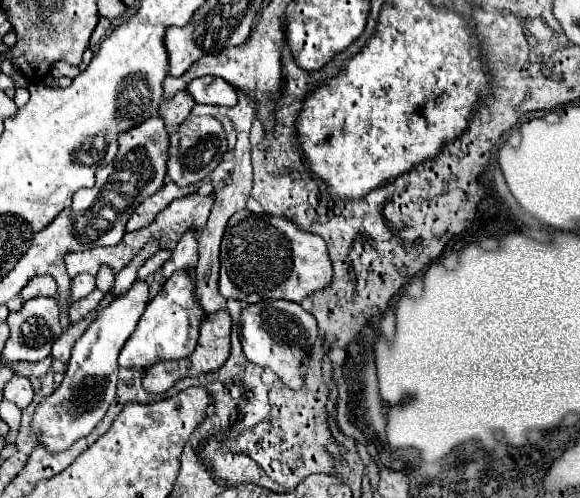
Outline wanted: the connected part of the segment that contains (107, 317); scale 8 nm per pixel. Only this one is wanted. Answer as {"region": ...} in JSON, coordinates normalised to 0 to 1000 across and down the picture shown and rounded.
{"region":[[[231,566],[228,578],[214,594],[197,598],[176,627],[166,631],[166,643],[152,655],[145,675],[128,691],[124,715],[121,715],[121,727],[117,727],[117,743],[110,751],[110,763],[107,763],[103,779],[97,779],[83,799],[76,799],[76,807],[59,827],[59,847],[55,847],[59,871],[62,871],[62,884],[79,896],[79,904],[86,904],[86,908],[114,904],[131,884],[152,876],[162,863],[162,855],[179,839],[179,831],[183,831],[183,823],[193,811],[197,791],[200,791],[200,755],[203,755],[200,719],[203,719],[214,687],[231,667],[252,610],[255,610],[255,574],[252,574],[252,566]]]}

